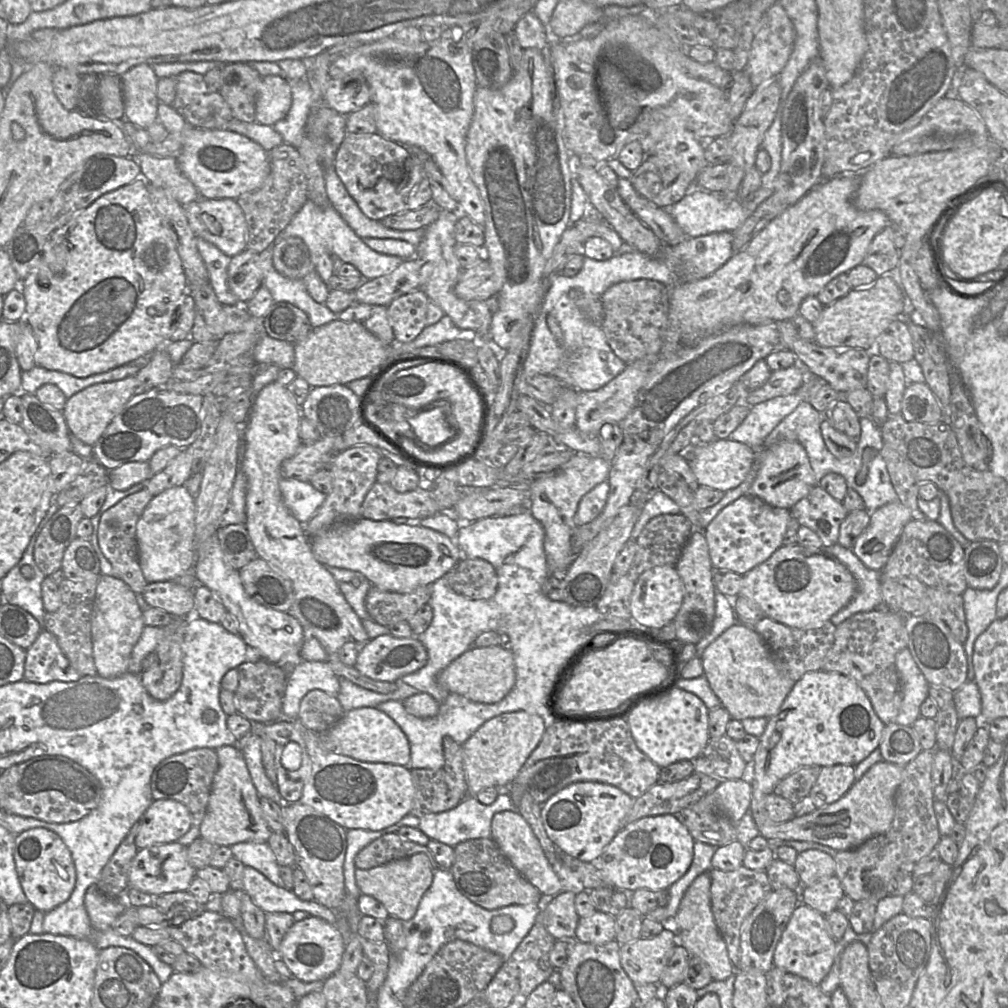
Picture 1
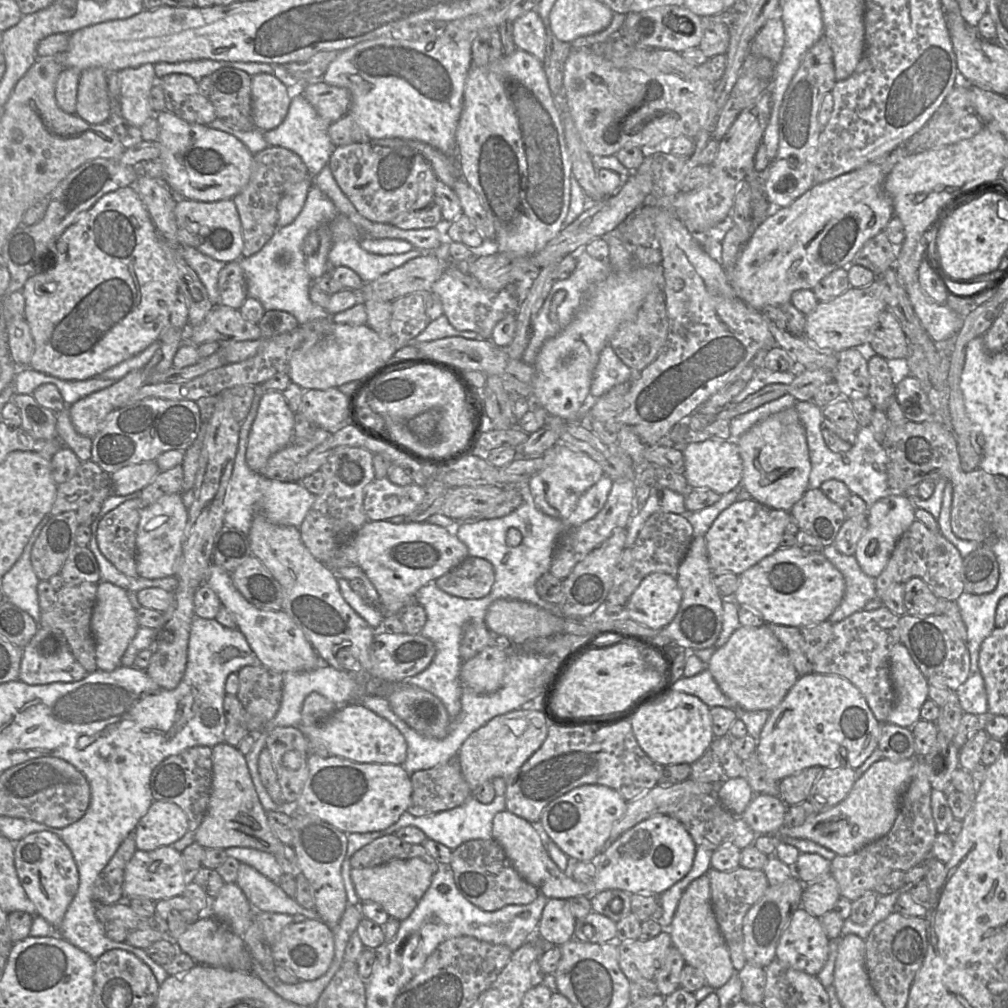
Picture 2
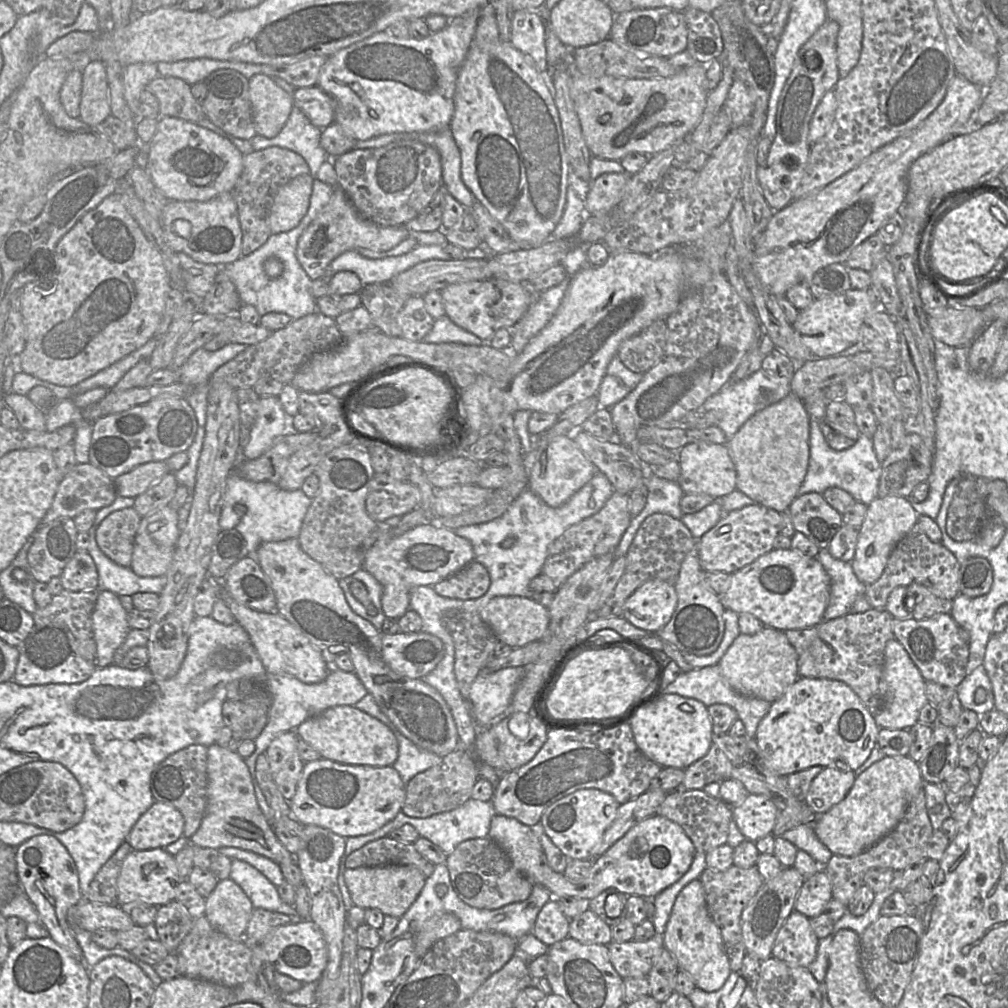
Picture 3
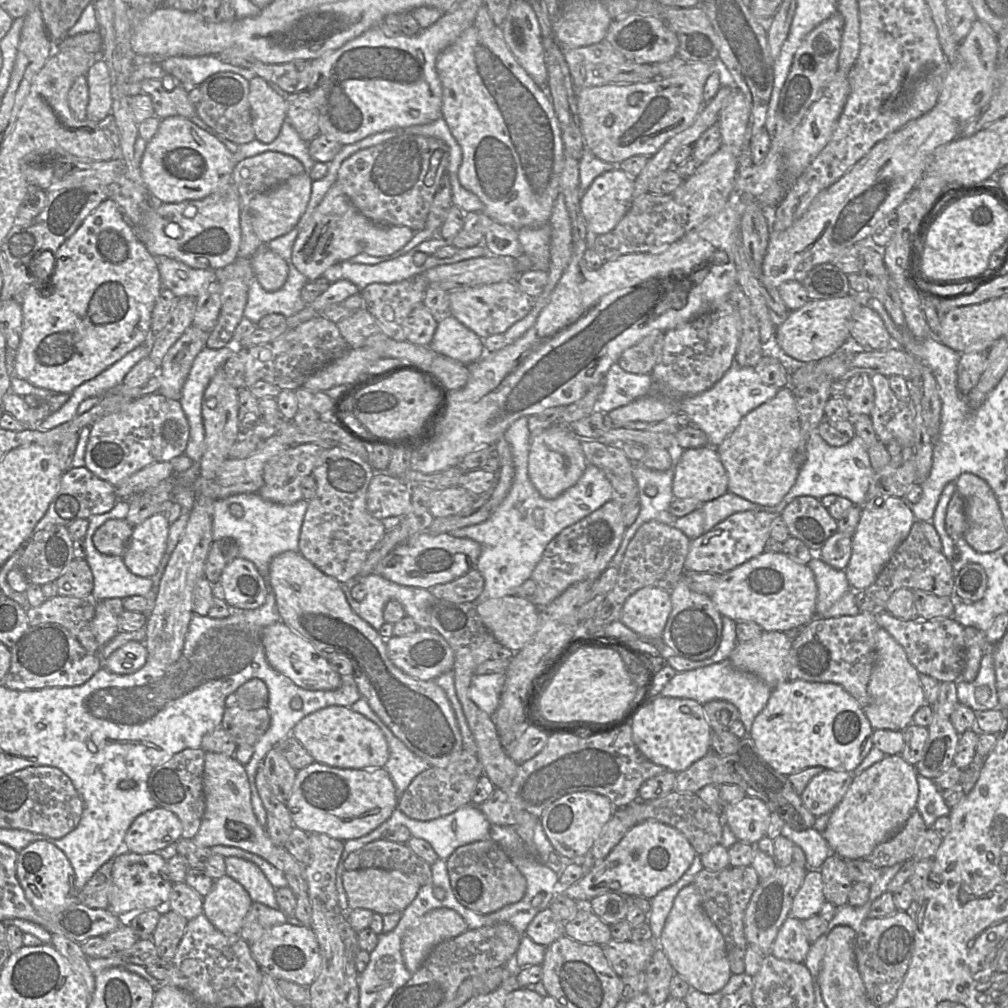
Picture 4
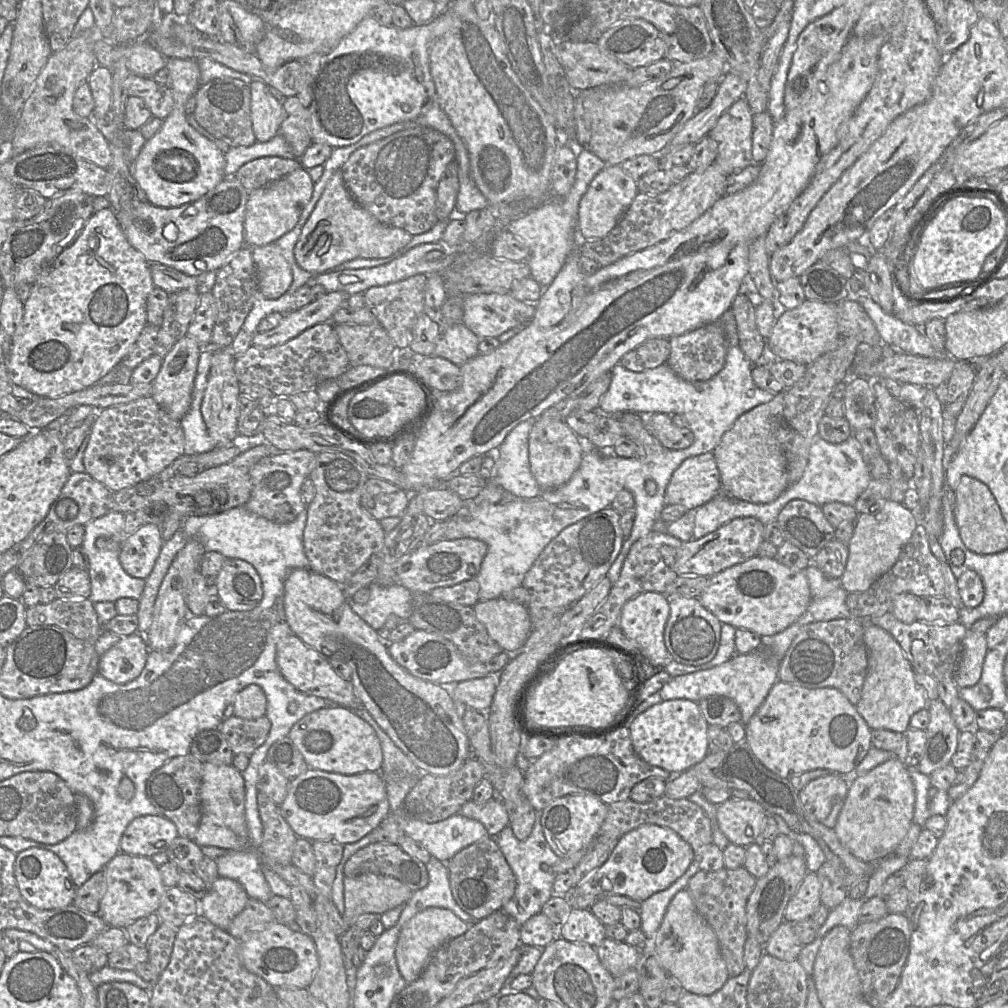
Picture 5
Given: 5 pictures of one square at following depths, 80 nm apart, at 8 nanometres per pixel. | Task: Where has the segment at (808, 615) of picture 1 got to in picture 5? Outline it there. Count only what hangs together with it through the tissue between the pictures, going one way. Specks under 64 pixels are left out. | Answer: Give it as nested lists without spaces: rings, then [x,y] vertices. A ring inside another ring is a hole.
[[[754,556],[709,578],[699,598],[701,604],[723,624],[770,638],[796,622],[811,603],[804,571],[792,570],[776,559]]]

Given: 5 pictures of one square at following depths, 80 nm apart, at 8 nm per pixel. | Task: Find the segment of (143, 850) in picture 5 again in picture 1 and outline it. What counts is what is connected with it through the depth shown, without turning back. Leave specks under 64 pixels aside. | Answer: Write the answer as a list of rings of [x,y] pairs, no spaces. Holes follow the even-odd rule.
[[[153,800],[140,819],[135,845],[138,849],[177,841],[192,826],[191,814],[181,802]]]

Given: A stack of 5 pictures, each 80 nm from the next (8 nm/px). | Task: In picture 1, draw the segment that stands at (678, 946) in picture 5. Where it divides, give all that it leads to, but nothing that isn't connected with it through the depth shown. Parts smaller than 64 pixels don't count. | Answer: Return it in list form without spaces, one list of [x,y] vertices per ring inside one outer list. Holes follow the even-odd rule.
[[[708,872],[700,874],[687,888],[678,911],[672,920],[672,926],[677,934],[677,944],[682,945],[691,956],[702,959],[709,967],[714,981],[725,980],[735,975],[735,968],[731,963],[727,946],[715,924],[710,899],[711,880]]]

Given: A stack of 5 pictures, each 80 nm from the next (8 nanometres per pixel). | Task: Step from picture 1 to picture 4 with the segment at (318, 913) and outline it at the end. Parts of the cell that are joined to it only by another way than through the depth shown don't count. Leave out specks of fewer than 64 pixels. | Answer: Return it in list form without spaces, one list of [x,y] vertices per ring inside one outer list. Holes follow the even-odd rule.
[[[225,857],[224,860],[226,875],[243,886],[252,902],[279,909],[275,896],[276,889],[257,865],[238,857]]]

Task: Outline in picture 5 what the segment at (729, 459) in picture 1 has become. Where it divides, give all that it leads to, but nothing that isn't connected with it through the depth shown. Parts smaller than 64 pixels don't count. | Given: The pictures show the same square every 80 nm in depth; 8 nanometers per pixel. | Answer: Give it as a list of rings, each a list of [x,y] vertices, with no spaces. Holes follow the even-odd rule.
[[[713,452],[685,459],[673,472],[665,491],[666,505],[682,505],[688,511],[696,510],[712,500],[720,491],[720,473]]]

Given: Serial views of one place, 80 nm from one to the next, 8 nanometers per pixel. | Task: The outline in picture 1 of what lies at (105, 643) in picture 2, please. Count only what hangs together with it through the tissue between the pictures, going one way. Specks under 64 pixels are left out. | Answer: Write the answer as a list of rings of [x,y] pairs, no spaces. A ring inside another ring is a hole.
[[[100,575],[91,614],[93,656],[100,677],[111,679],[128,672],[132,650],[145,626],[135,595],[122,579]]]

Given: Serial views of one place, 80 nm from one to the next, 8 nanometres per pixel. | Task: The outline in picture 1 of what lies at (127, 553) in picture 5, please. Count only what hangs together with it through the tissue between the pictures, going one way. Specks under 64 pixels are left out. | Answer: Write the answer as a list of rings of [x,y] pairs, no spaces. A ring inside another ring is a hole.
[[[175,486],[154,496],[136,525],[138,561],[148,583],[172,581],[192,573],[196,563],[195,498],[186,487]]]

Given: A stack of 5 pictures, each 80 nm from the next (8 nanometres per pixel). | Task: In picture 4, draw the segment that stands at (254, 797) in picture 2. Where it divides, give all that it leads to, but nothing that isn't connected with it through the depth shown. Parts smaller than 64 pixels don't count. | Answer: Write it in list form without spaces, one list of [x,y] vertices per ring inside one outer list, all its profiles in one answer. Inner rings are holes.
[[[206,752],[204,761],[205,812],[197,834],[192,838],[198,846],[217,845],[241,848],[256,854],[281,870],[284,874],[303,876],[303,868],[283,846],[275,845],[265,827],[261,826],[253,811],[251,790],[243,766],[234,756]]]

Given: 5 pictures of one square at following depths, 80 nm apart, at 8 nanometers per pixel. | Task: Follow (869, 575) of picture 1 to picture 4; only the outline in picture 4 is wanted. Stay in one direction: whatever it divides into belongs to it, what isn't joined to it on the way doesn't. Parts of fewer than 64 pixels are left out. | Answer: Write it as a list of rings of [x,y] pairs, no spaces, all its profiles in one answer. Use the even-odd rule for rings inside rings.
[[[815,555],[807,565],[817,585],[816,615],[822,615],[851,588],[844,570],[832,568]]]

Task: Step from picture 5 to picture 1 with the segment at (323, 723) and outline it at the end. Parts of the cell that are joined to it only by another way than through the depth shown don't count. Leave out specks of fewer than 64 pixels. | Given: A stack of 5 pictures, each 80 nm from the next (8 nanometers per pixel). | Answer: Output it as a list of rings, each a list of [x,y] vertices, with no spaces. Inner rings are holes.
[[[360,707],[345,712],[341,719],[328,731],[338,747],[338,753],[362,762],[391,763],[407,766],[410,761],[409,741],[398,724],[377,707]]]

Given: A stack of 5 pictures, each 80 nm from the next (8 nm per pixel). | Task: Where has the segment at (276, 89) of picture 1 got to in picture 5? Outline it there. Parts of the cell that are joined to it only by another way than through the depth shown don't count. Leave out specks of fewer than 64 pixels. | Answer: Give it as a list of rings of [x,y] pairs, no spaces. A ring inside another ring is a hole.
[[[253,79],[251,92],[251,122],[258,142],[267,142],[278,134],[283,120],[283,105],[260,79]]]

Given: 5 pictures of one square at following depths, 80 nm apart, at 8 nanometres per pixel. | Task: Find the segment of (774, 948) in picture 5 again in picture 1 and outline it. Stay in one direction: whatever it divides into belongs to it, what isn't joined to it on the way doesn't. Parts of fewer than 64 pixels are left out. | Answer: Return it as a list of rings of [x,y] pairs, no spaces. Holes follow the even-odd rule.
[[[800,902],[782,933],[773,957],[775,967],[819,985],[835,958],[836,940],[830,935],[825,916]]]

